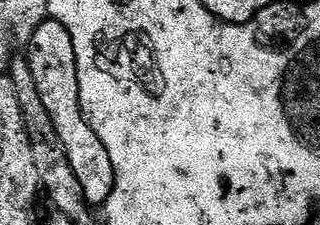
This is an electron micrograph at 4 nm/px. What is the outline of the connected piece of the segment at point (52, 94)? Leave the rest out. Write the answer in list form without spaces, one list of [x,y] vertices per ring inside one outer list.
[[[47,19],[36,29],[28,46],[28,60],[32,67],[32,79],[36,79],[36,87],[40,90],[40,99],[44,108],[48,110],[53,125],[58,125],[56,131],[60,136],[60,143],[64,143],[64,151],[68,151],[68,163],[72,163],[72,171],[78,169],[76,179],[82,177],[80,187],[86,185],[84,193],[90,193],[86,200],[92,207],[105,206],[105,199],[109,199],[114,190],[110,188],[110,168],[112,159],[108,159],[108,147],[102,149],[104,143],[98,145],[100,135],[86,129],[88,119],[80,107],[80,83],[76,71],[76,47],[72,47],[72,35],[68,35],[68,27],[59,21]]]

